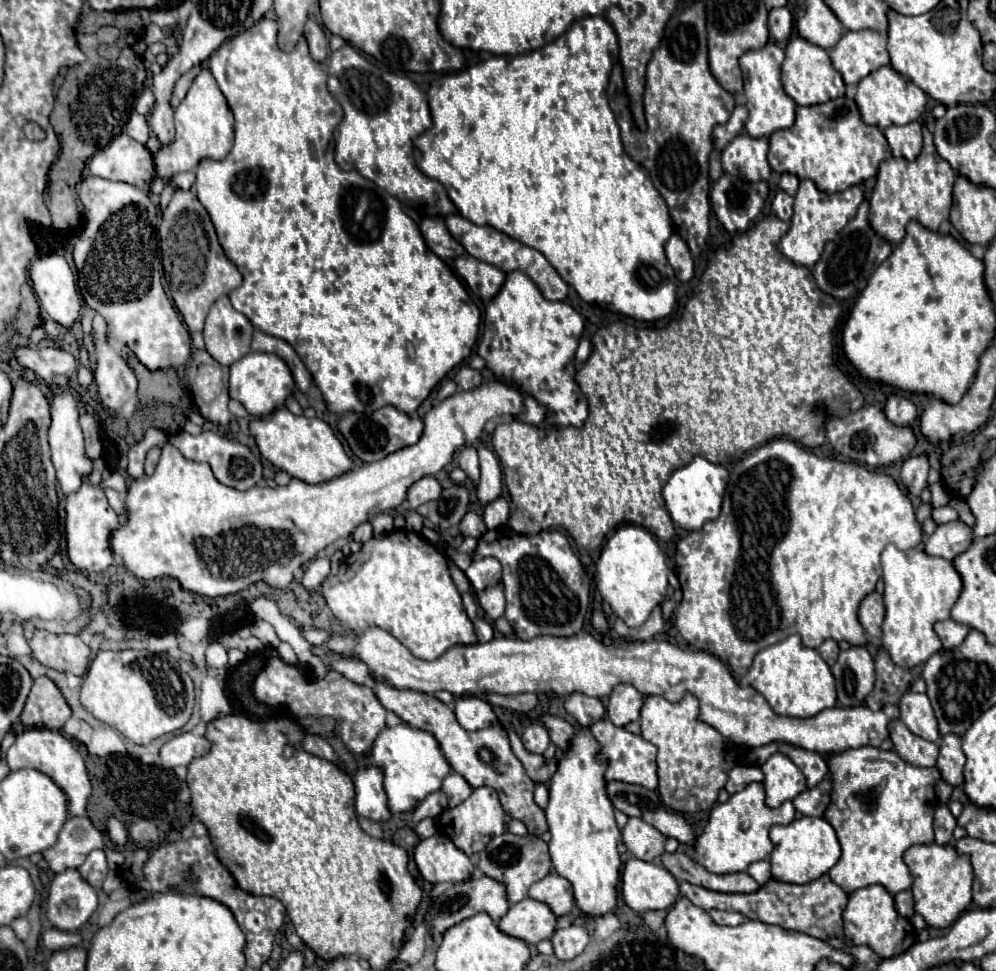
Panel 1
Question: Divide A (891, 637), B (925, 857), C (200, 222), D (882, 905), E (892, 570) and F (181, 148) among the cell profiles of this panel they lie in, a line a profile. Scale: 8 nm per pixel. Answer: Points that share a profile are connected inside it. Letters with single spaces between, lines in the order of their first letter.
A E
B
C
D
F

